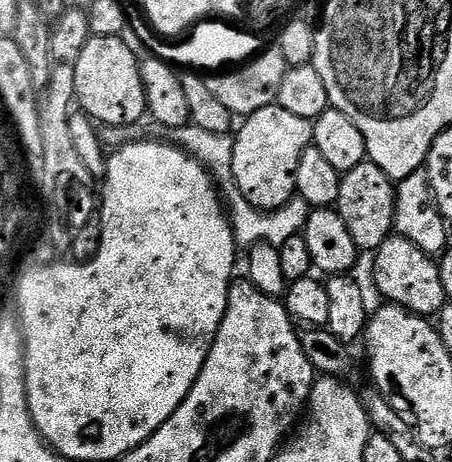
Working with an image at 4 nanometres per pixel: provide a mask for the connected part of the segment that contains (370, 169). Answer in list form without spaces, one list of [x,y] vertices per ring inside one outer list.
[[[368,161],[355,165],[355,169],[344,172],[339,185],[339,197],[335,204],[337,216],[347,225],[347,233],[351,233],[351,241],[355,241],[358,252],[375,253],[394,234],[393,214],[397,193],[394,180],[379,169],[379,165]]]

